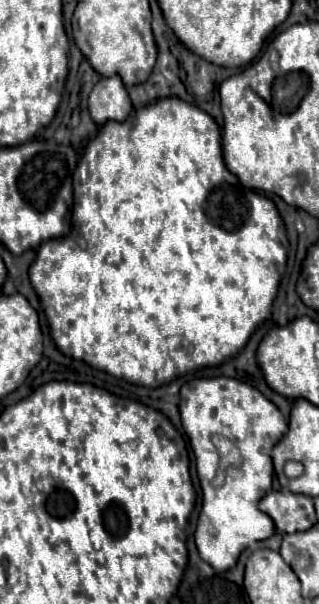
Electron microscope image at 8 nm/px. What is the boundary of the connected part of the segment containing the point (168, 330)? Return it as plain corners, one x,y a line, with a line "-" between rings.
177,96
159,98
139,110
135,110
127,120
109,120
99,126
95,138
91,138
83,150
83,156
75,168
73,176
73,212
71,212
71,232
67,236
45,240
39,246
37,258
29,268
29,278
35,292
41,298
43,310
49,318
51,336
57,348
71,358
83,360
89,366
103,370
111,376
123,378
139,386
161,386
173,378
187,374
203,366
221,364
225,358
237,354
253,334
253,330
271,316
271,304
275,300
281,274
287,262
287,234
283,220
267,196
241,186
235,174
231,174
223,162
221,154
221,130
217,122
197,106
183,102

